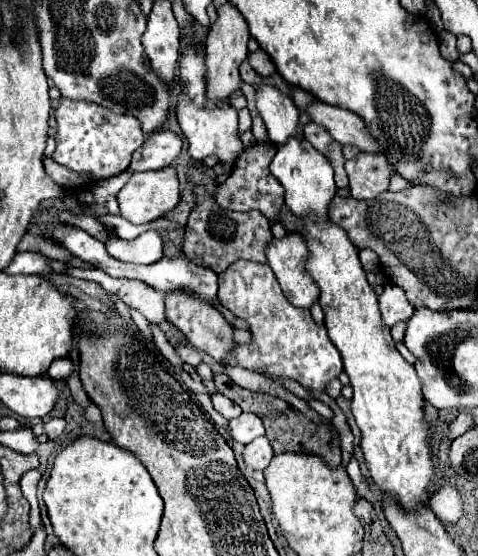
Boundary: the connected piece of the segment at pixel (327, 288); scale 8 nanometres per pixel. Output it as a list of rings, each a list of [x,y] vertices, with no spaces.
[[[303,216],[301,222],[303,222],[303,232],[299,234],[305,240],[307,250],[309,250],[305,266],[307,266],[309,276],[321,290],[319,304],[325,312],[325,328],[329,332],[331,342],[341,352],[345,372],[353,386],[351,410],[361,430],[361,450],[365,456],[365,464],[369,468],[371,482],[377,484],[381,494],[391,494],[403,508],[413,510],[423,504],[423,496],[427,496],[427,488],[433,476],[433,464],[431,464],[431,454],[429,454],[429,444],[427,444],[427,424],[423,416],[423,394],[421,394],[417,372],[399,354],[389,328],[383,326],[379,306],[377,306],[377,294],[367,282],[365,270],[359,260],[359,250],[353,246],[345,230],[337,226],[335,222],[331,222],[329,218],[325,222],[315,222],[309,216]]]

